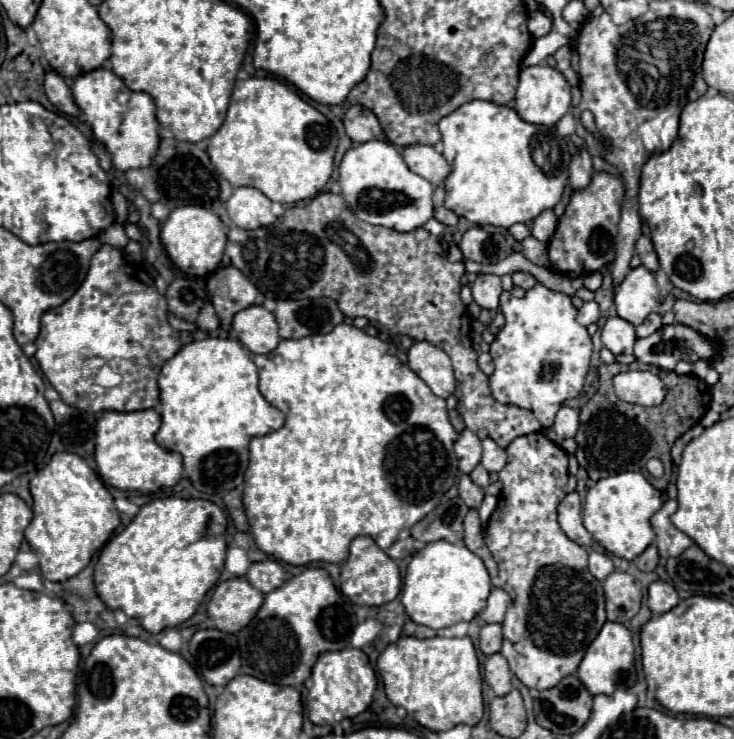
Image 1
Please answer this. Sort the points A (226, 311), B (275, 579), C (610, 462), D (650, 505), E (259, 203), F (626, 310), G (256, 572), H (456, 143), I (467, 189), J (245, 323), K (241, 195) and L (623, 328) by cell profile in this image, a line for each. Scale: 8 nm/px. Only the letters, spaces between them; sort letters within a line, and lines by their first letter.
A
B G
C
D
E K
F
H I
J
L

